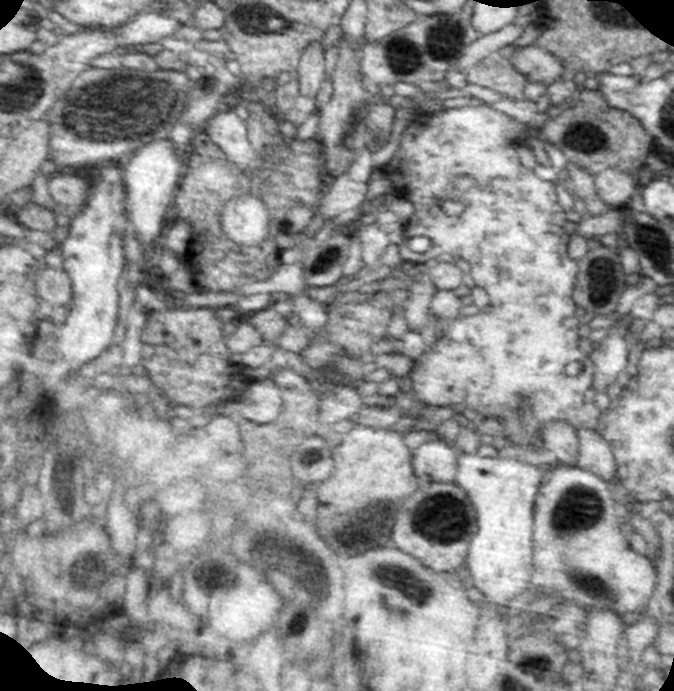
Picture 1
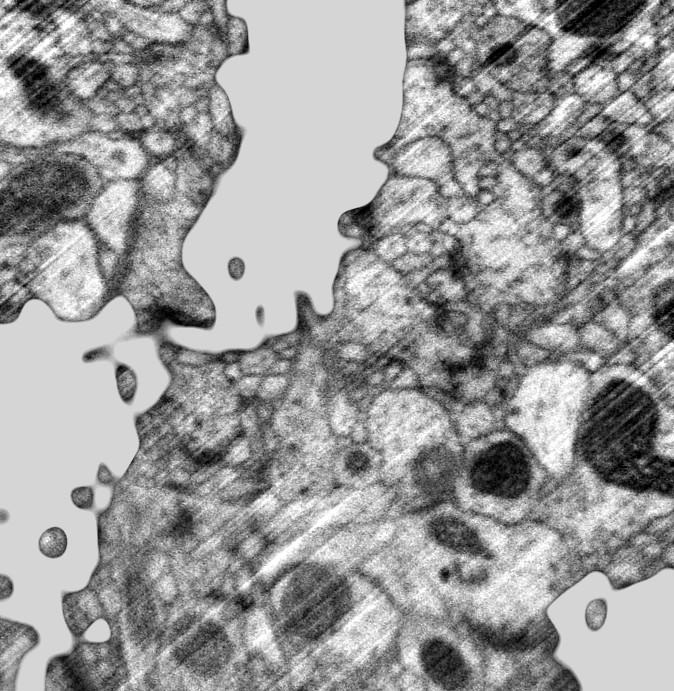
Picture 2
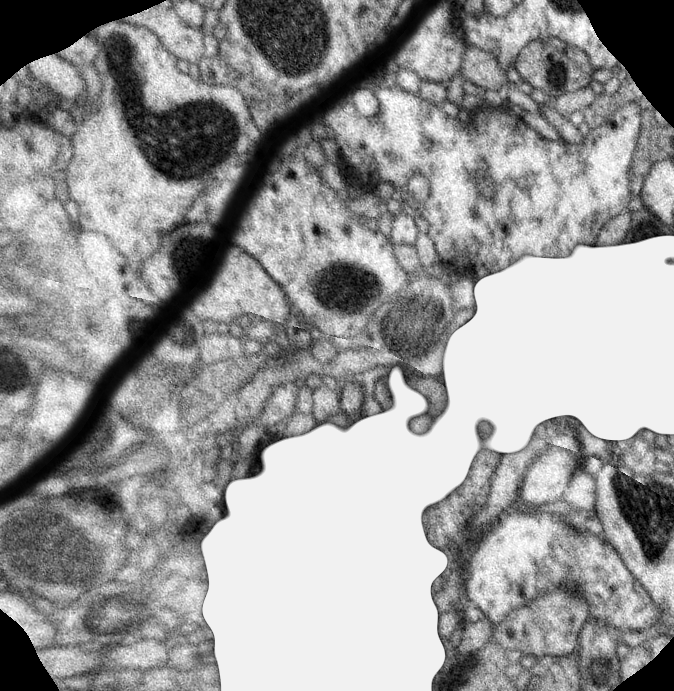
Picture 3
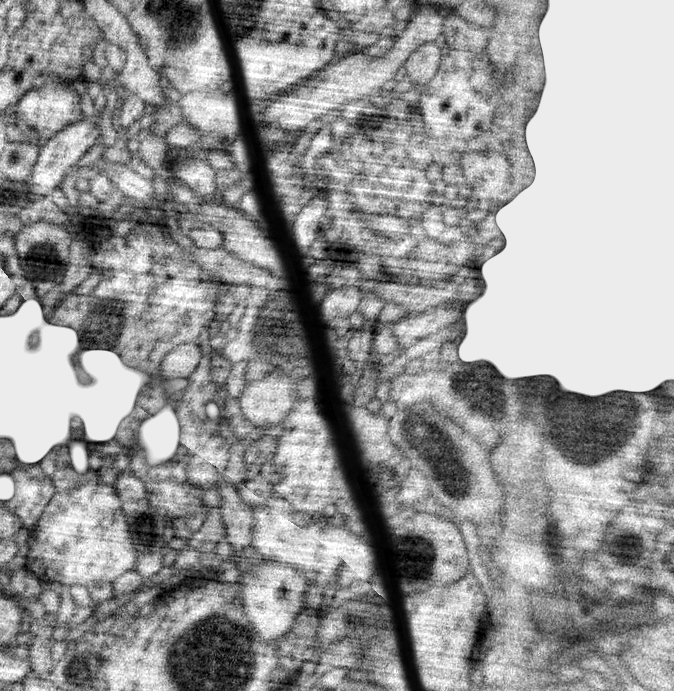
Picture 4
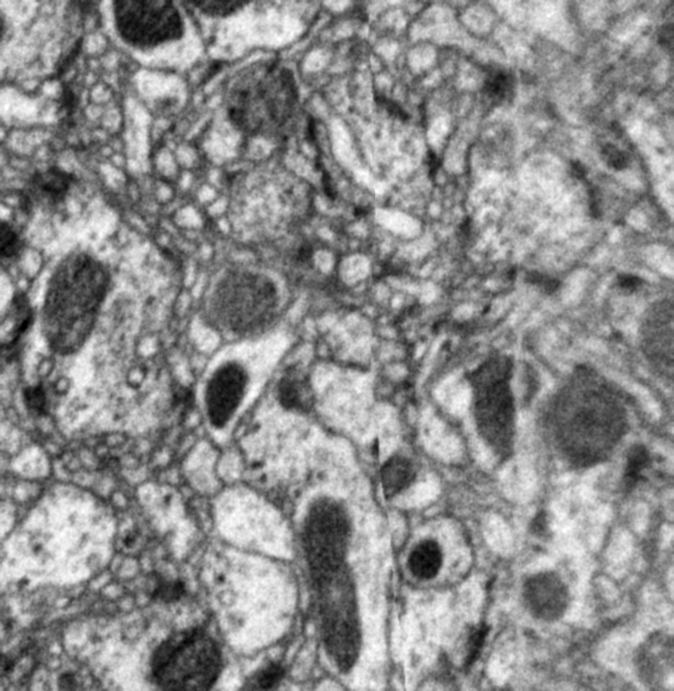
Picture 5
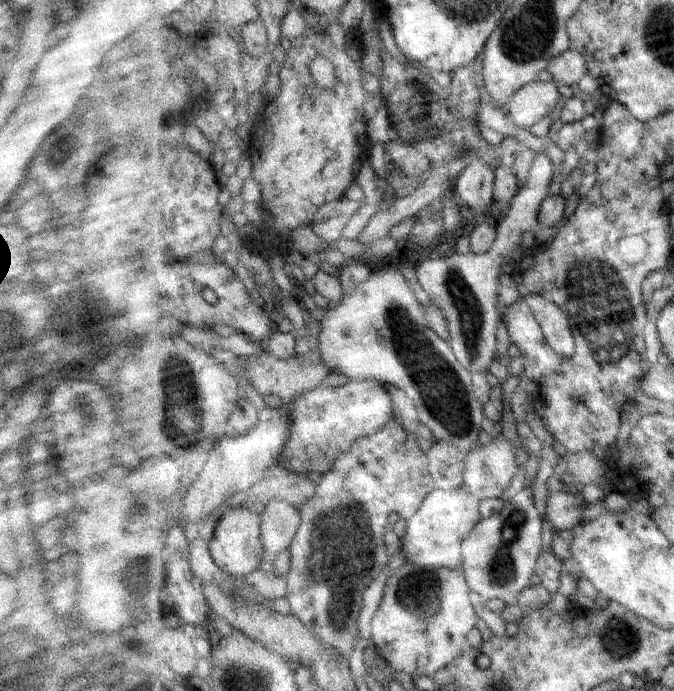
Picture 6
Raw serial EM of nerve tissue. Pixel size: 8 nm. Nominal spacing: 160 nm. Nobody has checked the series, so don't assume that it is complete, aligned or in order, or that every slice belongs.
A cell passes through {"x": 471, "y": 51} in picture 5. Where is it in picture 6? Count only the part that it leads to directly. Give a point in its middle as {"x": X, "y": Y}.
{"x": 233, "y": 7}

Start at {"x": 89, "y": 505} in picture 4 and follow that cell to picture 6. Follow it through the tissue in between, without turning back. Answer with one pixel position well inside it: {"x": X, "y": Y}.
{"x": 628, "y": 558}

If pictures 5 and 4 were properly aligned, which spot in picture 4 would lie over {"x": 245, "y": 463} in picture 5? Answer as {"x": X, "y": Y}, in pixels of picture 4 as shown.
{"x": 283, "y": 483}

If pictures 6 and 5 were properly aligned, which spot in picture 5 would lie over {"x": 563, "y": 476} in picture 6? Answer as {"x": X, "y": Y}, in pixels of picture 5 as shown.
{"x": 109, "y": 461}

